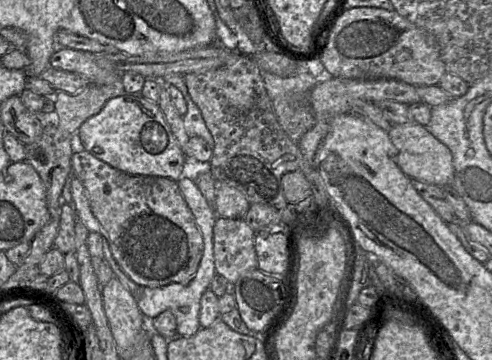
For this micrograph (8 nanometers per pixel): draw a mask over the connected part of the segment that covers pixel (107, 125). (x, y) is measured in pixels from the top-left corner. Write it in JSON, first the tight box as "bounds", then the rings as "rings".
{"bounds":[76,94,188,182],"rings":[[[122,94],[111,98],[102,110],[88,118],[76,133],[85,151],[124,173],[166,177],[176,182],[188,173],[187,158],[174,137],[158,104],[145,99],[140,94]]]}

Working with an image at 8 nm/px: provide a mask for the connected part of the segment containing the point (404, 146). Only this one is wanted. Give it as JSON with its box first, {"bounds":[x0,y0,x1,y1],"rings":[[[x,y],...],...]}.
{"bounds":[389,122,454,187],"rings":[[[416,122],[393,125],[389,137],[395,147],[395,160],[411,179],[440,187],[449,187],[454,177],[453,157],[449,148]]]}

